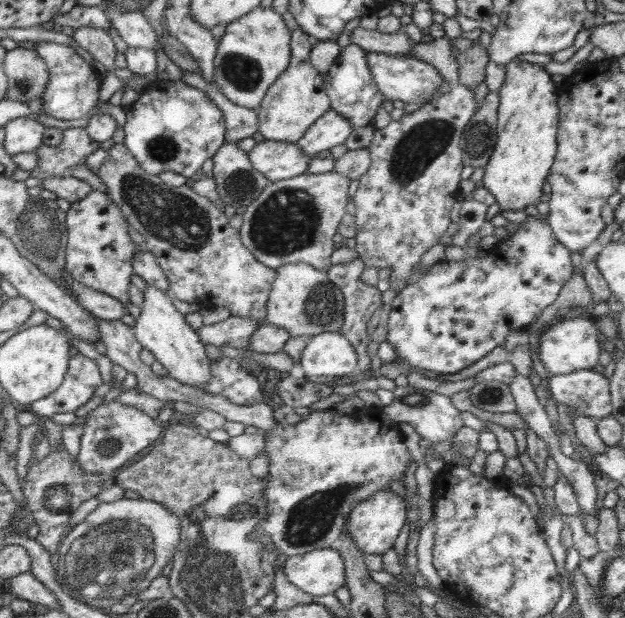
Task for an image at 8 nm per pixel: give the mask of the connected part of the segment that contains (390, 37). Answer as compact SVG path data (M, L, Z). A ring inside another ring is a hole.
M360 26L351 31L350 41L361 46L367 52L404 56L411 56L416 44L404 29L397 33L382 33L377 29L365 29Z

